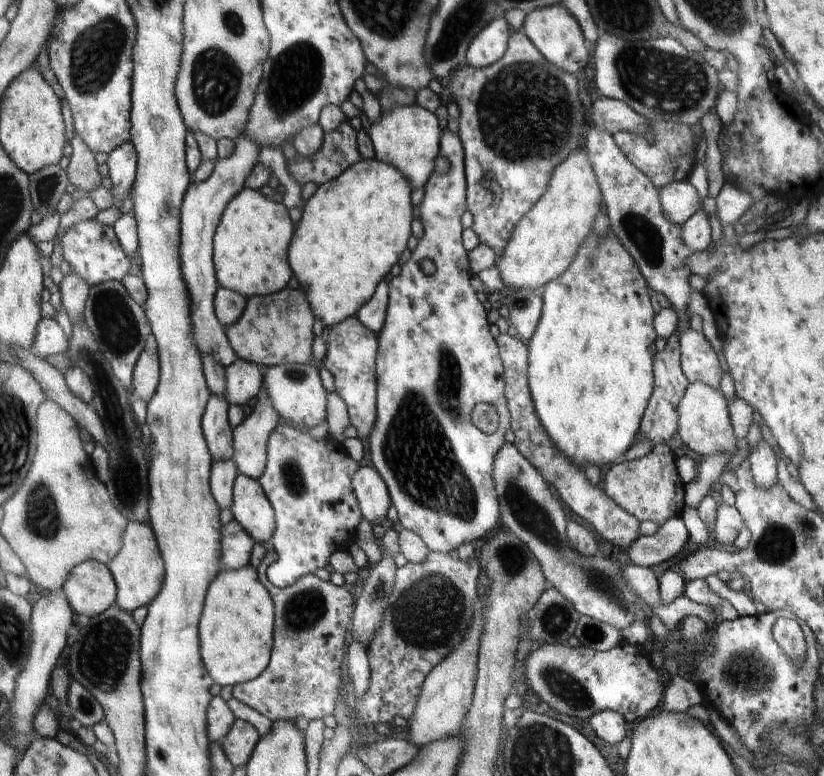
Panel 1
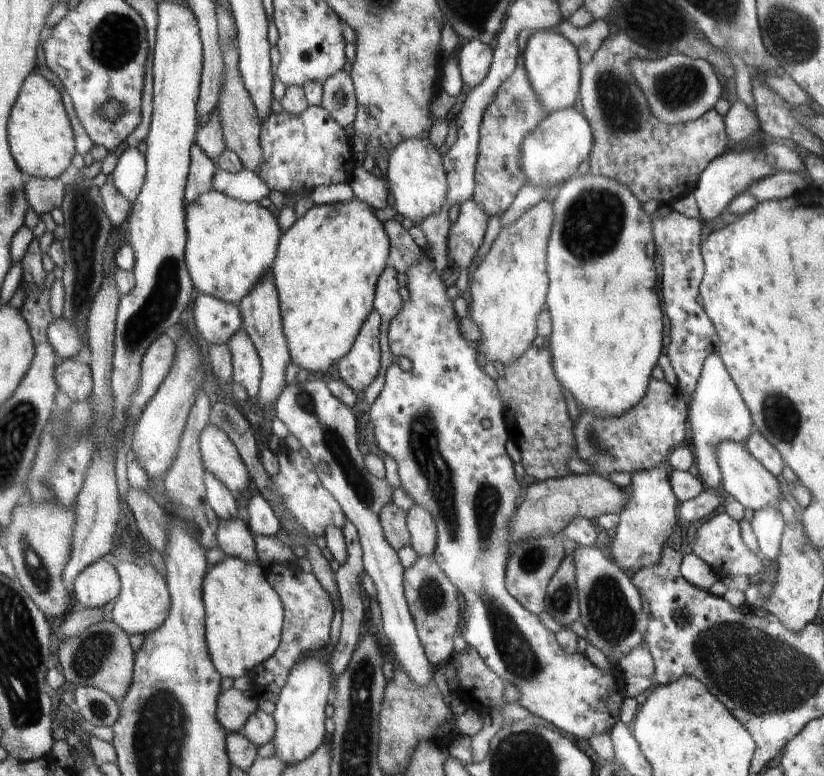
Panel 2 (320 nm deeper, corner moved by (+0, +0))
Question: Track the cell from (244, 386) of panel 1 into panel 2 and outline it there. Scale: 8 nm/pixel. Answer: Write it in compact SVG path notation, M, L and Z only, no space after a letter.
M244 328L238 329L233 334L227 342L227 347L234 359L234 380L244 387L253 400L259 392L263 378L259 352Z

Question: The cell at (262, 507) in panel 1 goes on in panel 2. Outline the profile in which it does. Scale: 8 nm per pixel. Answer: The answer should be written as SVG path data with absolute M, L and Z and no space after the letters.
M210 423L203 426L198 440L205 470L223 482L235 496L245 494L251 475L235 443L220 427Z

